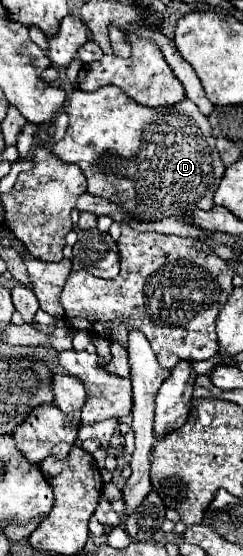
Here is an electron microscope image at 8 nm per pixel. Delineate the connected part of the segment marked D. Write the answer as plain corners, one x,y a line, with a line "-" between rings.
103,86
103,88
93,90
93,92
73,90
65,112
69,114
69,126
67,126
65,138
53,146
53,152
63,162
73,162
81,168
81,172
87,178
87,192
89,194
117,204
123,210
125,216
133,216
133,220
137,220
137,222
155,222
155,220
163,220
163,218
181,218
181,214
187,214
187,212
193,212
193,210
211,210
215,206
213,194
215,194
215,188
219,188
219,182
225,174
225,166
223,166
223,162
219,158
219,152
215,148
215,140
211,136
209,122
205,120
205,116
199,112
199,108
191,100
183,100
181,104
175,104
175,108
145,108
145,106
129,100
129,96
125,96
125,92
121,88

